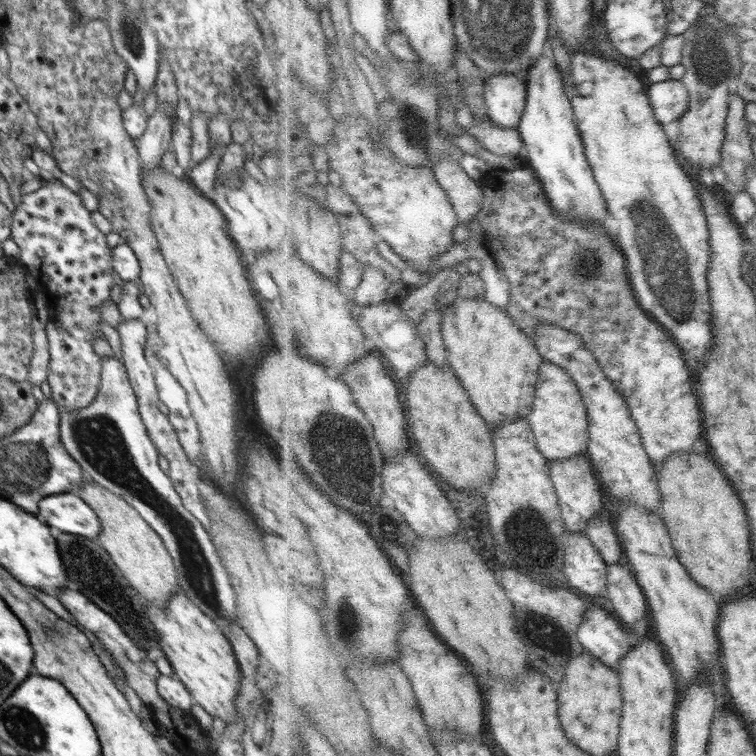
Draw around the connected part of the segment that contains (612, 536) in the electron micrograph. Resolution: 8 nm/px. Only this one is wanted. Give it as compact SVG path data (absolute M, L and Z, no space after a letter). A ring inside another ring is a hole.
M604 512L590 521L586 532L594 544L601 549L602 556L605 556L609 565L627 562L625 547L616 525L610 524L609 519L604 516Z

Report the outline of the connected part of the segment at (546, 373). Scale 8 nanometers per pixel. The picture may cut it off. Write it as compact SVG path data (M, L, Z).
M544 360L534 410L529 416L538 446L549 460L566 460L589 452L591 441L589 408L573 376L559 364Z

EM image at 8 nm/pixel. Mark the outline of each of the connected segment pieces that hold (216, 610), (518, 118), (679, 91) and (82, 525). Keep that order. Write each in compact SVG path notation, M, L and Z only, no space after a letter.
M102 357L101 365L99 391L86 408L68 411L59 406L63 445L88 478L121 496L158 533L176 565L182 592L214 620L224 635L229 635L232 625L247 629L240 620L232 579L212 537L183 505L170 477L158 465L159 452L148 436L125 366L117 357Z
M501 72L488 77L486 100L495 122L504 128L518 129L529 106L525 77L513 72Z
M683 80L654 83L648 91L658 120L664 124L681 121L690 108L690 91Z
M76 493L45 496L39 502L38 516L50 527L68 534L98 540L101 533L97 514Z

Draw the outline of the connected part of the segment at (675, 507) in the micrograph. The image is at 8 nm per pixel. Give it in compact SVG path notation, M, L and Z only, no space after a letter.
M711 449L707 453L675 452L666 464L660 464L658 468L662 489L663 512L661 516L666 521L673 543L677 548L677 553L681 561L693 573L693 577L716 597L717 601L725 604L735 598L736 590L743 588L748 591L746 586L750 584L750 570L752 570L752 544L750 544L750 527L748 526L749 516L744 512L741 498L734 492L730 482L726 480L726 471L716 461Z

